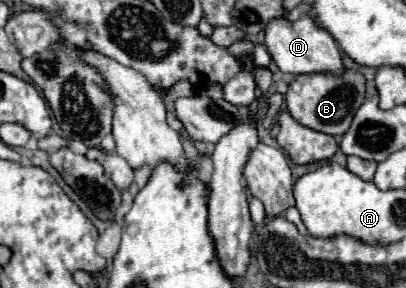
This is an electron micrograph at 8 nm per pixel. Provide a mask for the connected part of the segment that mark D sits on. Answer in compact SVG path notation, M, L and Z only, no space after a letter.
M302 16L296 22L288 22L286 18L270 20L270 24L266 26L266 48L282 72L290 72L290 74L326 72L334 76L346 72L336 40L326 30L316 26L316 22L310 16Z

